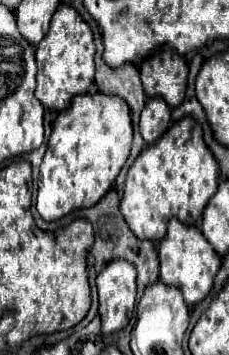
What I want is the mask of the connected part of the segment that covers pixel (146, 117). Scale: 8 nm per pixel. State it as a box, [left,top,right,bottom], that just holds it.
[140,97,170,145]

